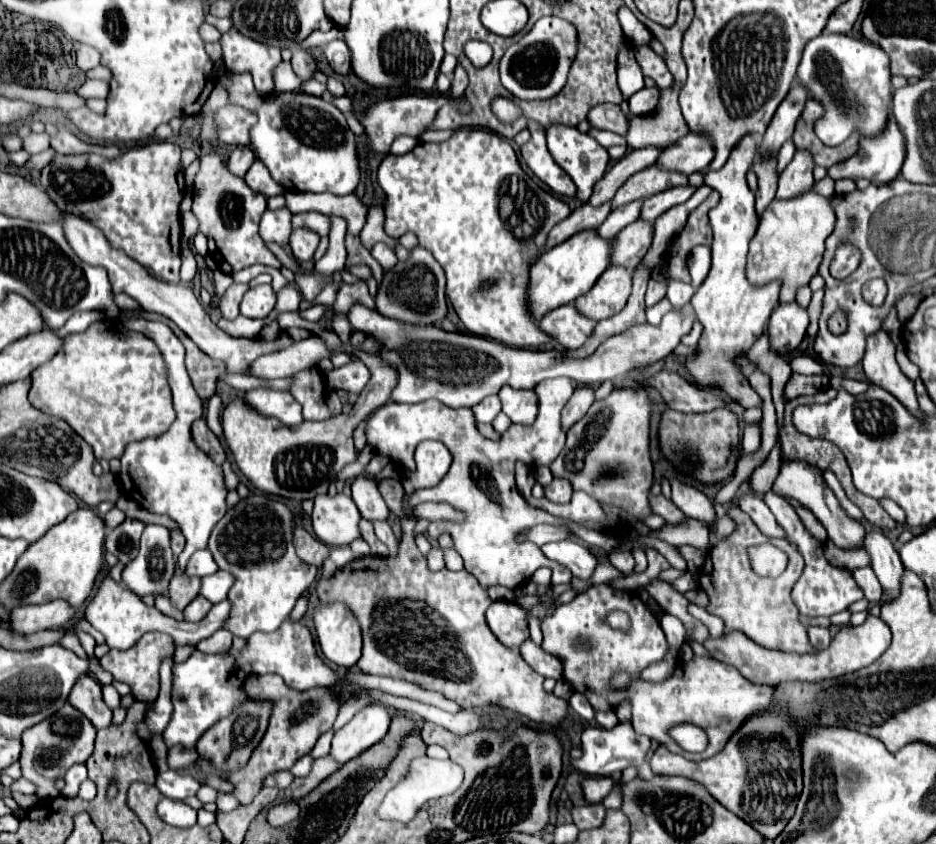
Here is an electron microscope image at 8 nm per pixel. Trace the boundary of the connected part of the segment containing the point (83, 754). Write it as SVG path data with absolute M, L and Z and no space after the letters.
M65 703L63 709L57 711L55 715L23 731L21 769L23 769L23 777L33 781L39 787L39 793L37 793L39 799L59 795L59 791L55 789L55 781L61 779L71 765L85 763L91 757L95 733L97 729L93 729L93 723L79 709L73 709L73 705L69 703Z

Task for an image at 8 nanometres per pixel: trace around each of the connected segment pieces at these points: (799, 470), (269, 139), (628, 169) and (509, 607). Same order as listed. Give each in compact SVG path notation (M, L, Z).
M785 461L781 465L781 473L777 475L775 483L773 483L773 493L775 495L781 495L781 497L789 497L789 499L795 499L799 501L801 505L805 505L807 509L813 511L813 515L823 523L823 527L827 529L827 535L829 539L839 547L839 549L857 549L857 547L863 547L863 539L865 539L865 529L859 521L855 519L849 519L845 515L845 511L839 507L833 491L825 485L823 481L823 473L821 469L813 467L813 465L807 465L805 461Z
M221 73L221 83L229 89L231 103L257 113L259 121L251 127L251 147L285 191L329 191L333 195L349 195L357 189L361 173L355 135L343 113L331 101L307 93L285 91L279 93L275 103L269 103L253 89L249 73Z
M645 147L645 149L635 149L627 153L623 159L619 159L597 185L593 187L593 195L589 197L589 205L601 205L605 201L611 201L611 197L617 193L617 189L637 171L653 165L657 161L657 155L661 149L657 147Z
M491 603L487 609L487 625L505 647L519 647L525 639L529 639L525 611L515 603Z

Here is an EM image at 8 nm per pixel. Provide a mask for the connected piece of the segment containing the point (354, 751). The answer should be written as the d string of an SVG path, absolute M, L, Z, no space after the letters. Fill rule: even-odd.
M363 707L345 727L335 733L329 755L335 757L339 767L345 765L381 741L389 729L389 723L391 713L385 707Z

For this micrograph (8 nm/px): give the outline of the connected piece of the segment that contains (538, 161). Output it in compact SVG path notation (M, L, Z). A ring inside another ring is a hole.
M529 121L529 131L531 139L521 147L521 155L529 169L543 181L547 183L557 195L561 197L575 197L577 187L573 185L571 177L549 157L549 149L545 143L545 133L535 121Z

